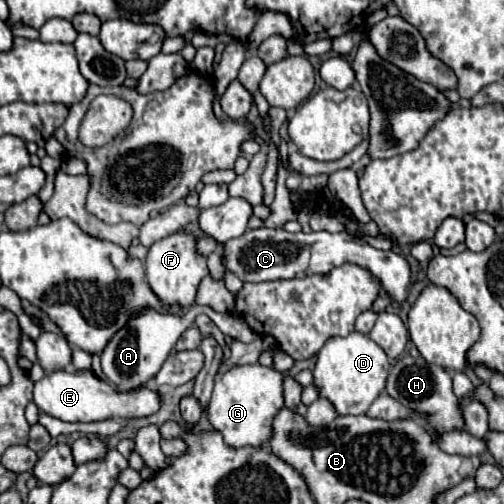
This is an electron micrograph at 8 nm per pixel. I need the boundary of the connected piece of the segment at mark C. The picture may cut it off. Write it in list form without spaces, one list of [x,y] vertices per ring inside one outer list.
[[[266,227],[248,229],[244,235],[222,243],[222,257],[226,259],[226,269],[244,283],[278,281],[278,279],[328,273],[332,271],[332,265],[342,265],[350,261],[370,269],[372,275],[380,279],[382,289],[394,301],[404,301],[410,291],[410,265],[404,257],[400,257],[394,251],[374,249],[372,245],[350,233],[326,233],[326,231],[288,233],[284,229],[266,229]]]

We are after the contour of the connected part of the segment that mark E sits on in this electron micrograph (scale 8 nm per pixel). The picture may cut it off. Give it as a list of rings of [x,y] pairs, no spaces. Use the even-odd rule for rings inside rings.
[[[54,371],[50,375],[46,375],[44,379],[40,379],[34,385],[34,403],[38,405],[40,411],[58,417],[62,421],[102,421],[102,419],[110,419],[110,417],[122,417],[122,419],[130,419],[130,417],[148,417],[152,413],[158,411],[160,407],[160,399],[156,391],[150,391],[146,387],[138,389],[138,391],[130,391],[126,395],[114,391],[114,387],[110,387],[110,383],[98,379],[92,371]]]

